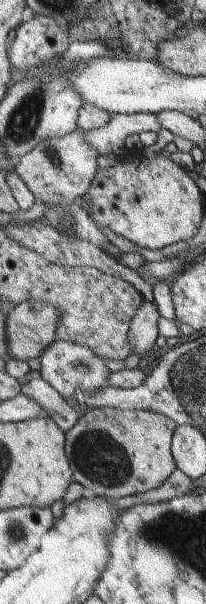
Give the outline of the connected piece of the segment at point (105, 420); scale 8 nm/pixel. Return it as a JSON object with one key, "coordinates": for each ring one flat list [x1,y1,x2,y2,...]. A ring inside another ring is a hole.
{"coordinates":[[91,408,66,432,66,452,75,481,97,496,118,499,161,487,178,468,172,452,177,427,165,414]]}

